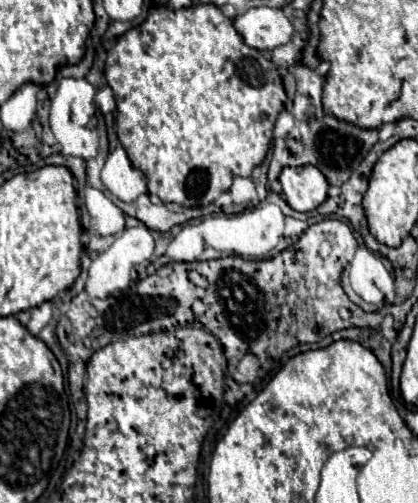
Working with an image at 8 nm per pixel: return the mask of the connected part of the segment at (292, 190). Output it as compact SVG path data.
M312 165L286 167L280 173L278 181L282 185L282 195L286 203L294 211L302 213L314 211L318 205L322 205L328 193L326 177L318 169L312 169Z

